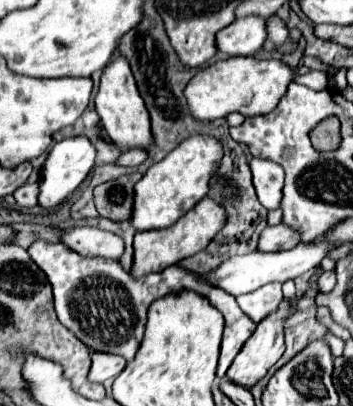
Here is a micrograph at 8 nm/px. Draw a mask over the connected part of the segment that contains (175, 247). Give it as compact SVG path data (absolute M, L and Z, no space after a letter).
M202 198L190 212L186 212L174 226L164 230L148 230L148 232L136 232L134 236L134 262L130 268L132 278L140 278L142 274L164 270L208 246L208 242L220 232L224 226L226 214L222 206L218 206L210 198Z

